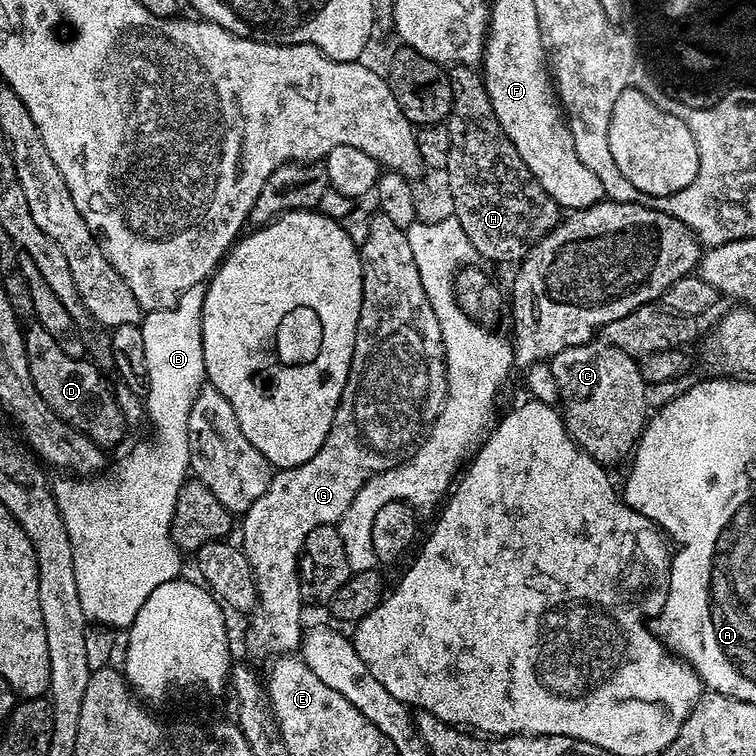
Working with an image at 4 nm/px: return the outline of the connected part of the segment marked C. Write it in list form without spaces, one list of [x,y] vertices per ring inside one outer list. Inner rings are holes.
[[[587,344],[574,348],[576,352],[562,350],[553,356],[550,367],[560,395],[568,392],[568,396],[572,396],[572,416],[576,416],[576,424],[580,424],[580,428],[576,428],[576,432],[580,432],[576,443],[594,459],[604,456],[604,460],[608,460],[608,456],[616,456],[616,452],[624,452],[624,448],[632,452],[646,427],[646,383],[642,372],[636,376],[641,365],[638,363],[632,368],[636,360],[612,344],[609,348],[589,348]]]

